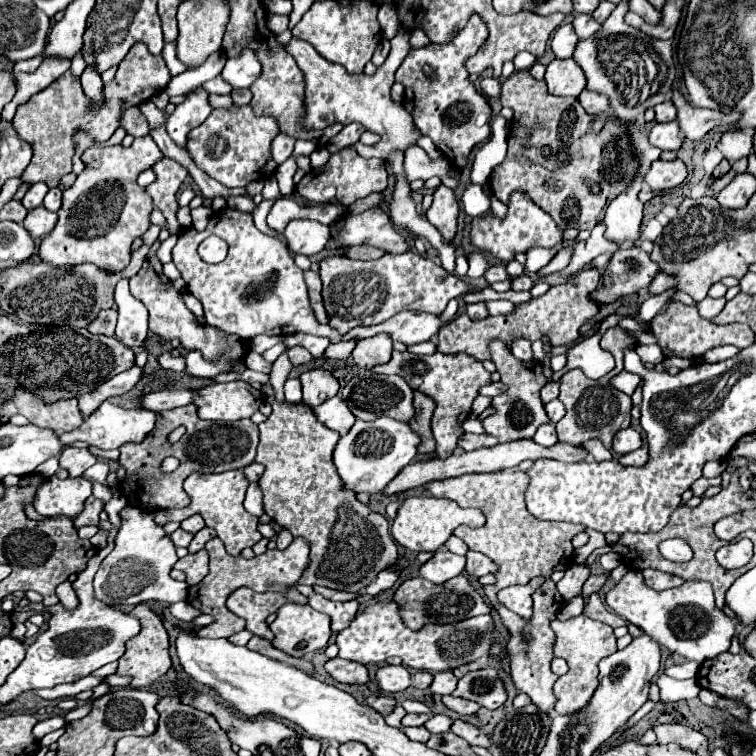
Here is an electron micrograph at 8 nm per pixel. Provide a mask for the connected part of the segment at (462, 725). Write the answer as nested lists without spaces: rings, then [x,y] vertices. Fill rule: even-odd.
[[[455,720],[451,732],[455,732],[455,734],[461,736],[461,738],[465,738],[471,746],[483,746],[483,748],[489,748],[489,738],[487,738],[477,726],[473,726],[473,724],[469,724],[469,722]]]

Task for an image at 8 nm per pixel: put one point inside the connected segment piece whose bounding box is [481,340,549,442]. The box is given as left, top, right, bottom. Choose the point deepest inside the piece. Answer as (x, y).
(520, 412)

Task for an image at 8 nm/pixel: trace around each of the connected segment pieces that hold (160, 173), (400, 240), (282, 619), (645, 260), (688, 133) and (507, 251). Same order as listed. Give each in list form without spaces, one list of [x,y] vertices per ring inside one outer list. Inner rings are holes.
[[[163,158],[161,162],[157,162],[153,166],[153,172],[157,174],[157,180],[151,186],[147,186],[147,192],[149,192],[149,196],[153,196],[155,208],[159,208],[165,214],[169,232],[177,234],[181,230],[181,224],[175,218],[175,214],[179,210],[175,196],[177,196],[181,182],[187,176],[187,172],[179,164],[173,164],[173,160],[169,160],[169,158]]]
[[[379,207],[371,208],[363,214],[347,216],[343,220],[341,232],[337,232],[327,242],[327,250],[339,250],[359,244],[383,248],[391,254],[401,254],[407,250],[405,238],[393,228],[391,220]]]
[[[291,602],[279,608],[275,622],[271,622],[271,630],[275,634],[271,644],[275,648],[287,652],[289,656],[295,656],[295,658],[303,658],[305,654],[311,654],[315,650],[325,648],[329,642],[329,636],[331,636],[329,616],[313,610],[309,604],[301,606],[301,604],[291,604]]]
[[[641,248],[617,250],[603,272],[603,284],[589,298],[597,304],[611,304],[623,296],[633,296],[645,290],[659,272],[657,264]]]
[[[679,90],[673,92],[673,104],[677,108],[677,122],[687,140],[701,140],[711,128],[730,124],[731,114],[721,110],[703,110],[691,106]]]
[[[515,192],[507,206],[509,206],[509,214],[505,220],[497,218],[497,216],[485,216],[485,218],[473,220],[471,242],[475,248],[489,252],[503,262],[509,262],[509,260],[513,260],[515,252],[527,252],[531,246],[553,248],[555,244],[559,244],[561,230],[557,228],[557,224],[553,224],[553,218],[545,210],[537,208],[537,204],[533,204],[525,194]]]

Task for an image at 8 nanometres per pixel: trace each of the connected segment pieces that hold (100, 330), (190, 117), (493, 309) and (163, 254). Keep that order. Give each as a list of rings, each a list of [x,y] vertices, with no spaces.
[[[105,310],[105,312],[99,312],[99,316],[89,324],[89,332],[91,334],[113,336],[115,334],[115,324],[117,324],[117,312],[115,310]]]
[[[195,88],[185,96],[185,102],[181,102],[175,112],[167,118],[167,130],[169,136],[185,146],[187,134],[189,130],[193,130],[195,126],[199,126],[203,120],[207,120],[207,116],[211,114],[211,104],[209,104],[209,92],[203,88]]]
[[[495,300],[495,302],[487,302],[487,308],[489,308],[489,314],[491,316],[507,316],[507,314],[513,314],[515,312],[515,304],[513,302],[507,302],[507,300]]]
[[[170,235],[165,241],[161,242],[161,245],[157,251],[157,256],[161,263],[169,263],[172,261],[172,249],[177,243],[178,236]]]

